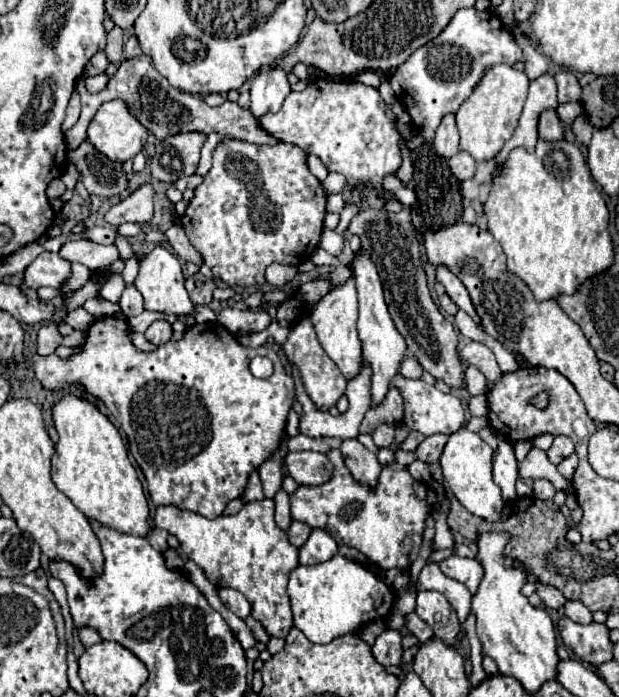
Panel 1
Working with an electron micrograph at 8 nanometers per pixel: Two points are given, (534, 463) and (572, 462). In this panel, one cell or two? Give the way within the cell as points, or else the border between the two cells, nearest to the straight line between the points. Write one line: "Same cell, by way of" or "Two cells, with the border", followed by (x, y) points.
Two cells, with the border (557, 466), (558, 473), (560, 473), (560, 475), (564, 479), (566, 479), (566, 481), (570, 482)

